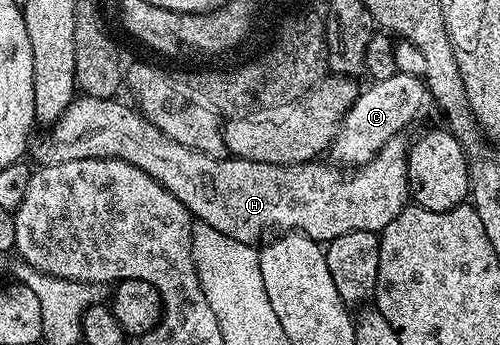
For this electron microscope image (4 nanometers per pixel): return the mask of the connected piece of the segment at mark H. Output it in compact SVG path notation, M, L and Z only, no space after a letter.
M74 98L73 104L63 113L63 117L52 124L49 140L45 143L46 164L75 163L94 159L122 159L147 173L155 181L159 181L178 201L185 206L189 214L199 223L211 225L211 229L219 229L227 237L240 243L256 244L257 238L264 231L288 233L300 231L302 235L311 237L316 243L328 245L335 237L343 237L343 233L352 231L381 232L388 223L395 221L400 211L405 210L410 202L409 182L407 181L407 143L398 137L387 141L387 145L370 162L364 173L350 183L337 183L337 175L328 171L321 161L292 163L290 167L282 167L276 163L256 163L250 159L236 157L218 157L202 151L191 149L187 145L179 145L167 137L155 125L151 125L141 114L128 103L120 103L120 98L90 99Z

